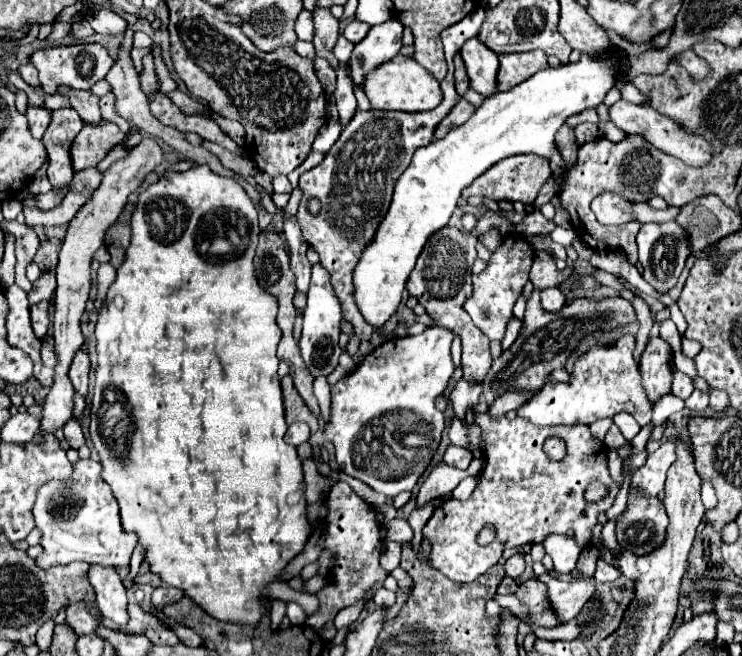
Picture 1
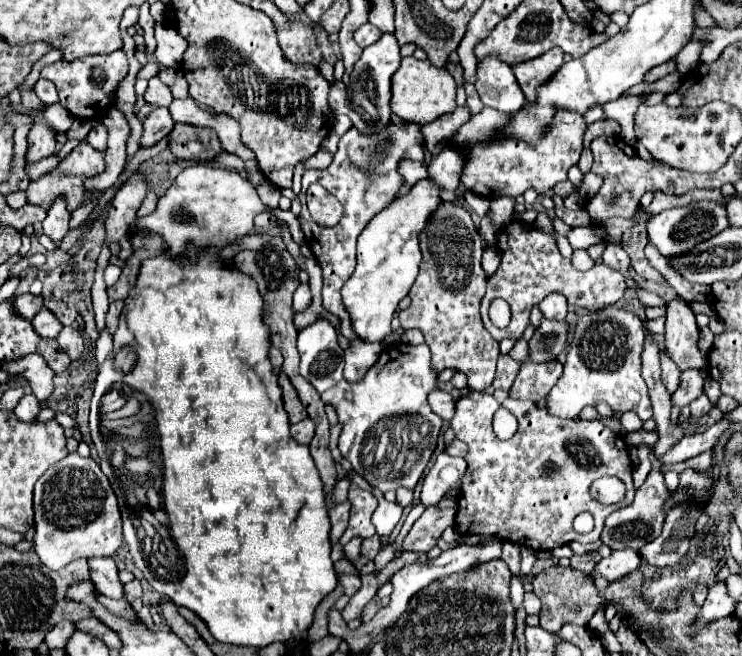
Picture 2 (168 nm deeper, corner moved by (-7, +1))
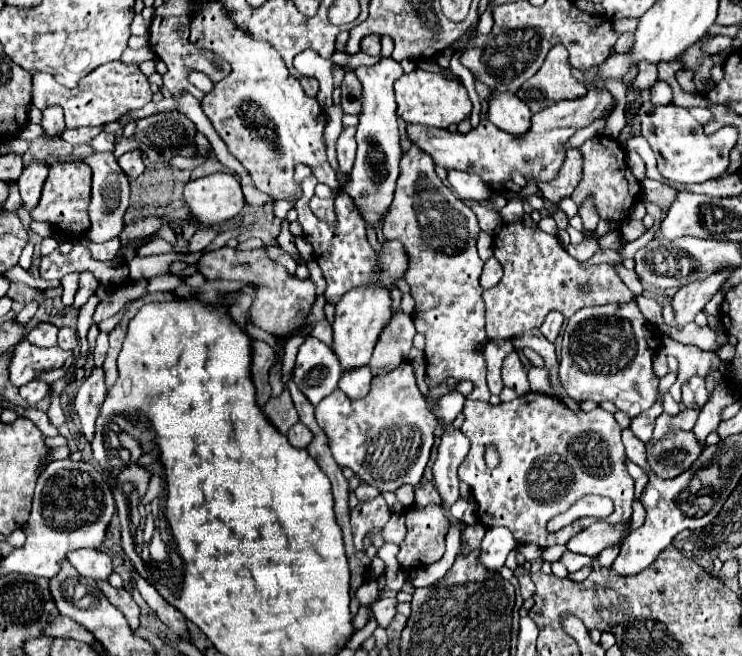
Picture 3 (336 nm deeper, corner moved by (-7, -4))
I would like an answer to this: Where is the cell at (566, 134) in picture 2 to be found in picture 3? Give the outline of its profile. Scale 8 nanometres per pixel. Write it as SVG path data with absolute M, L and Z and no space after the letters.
M589 90L585 96L575 100L561 100L553 106L533 114L531 128L523 136L511 136L503 132L489 120L481 120L477 128L467 134L449 132L439 128L423 128L417 124L407 126L409 138L419 144L437 166L445 170L461 170L477 174L491 192L503 192L507 182L511 182L513 172L521 172L527 182L551 182L557 178L559 168L565 164L565 152L569 138L579 130L589 126L595 116L605 116L613 108L613 96L605 90Z

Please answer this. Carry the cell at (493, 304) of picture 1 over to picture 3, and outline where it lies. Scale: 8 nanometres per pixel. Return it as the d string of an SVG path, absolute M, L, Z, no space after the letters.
M523 222L503 224L495 234L493 250L503 266L503 278L495 288L483 292L487 308L485 330L491 340L515 338L527 330L539 328L551 310L559 310L565 318L571 318L585 306L623 304L633 300L633 294L611 264L581 268L579 262L565 252L557 236L531 230Z

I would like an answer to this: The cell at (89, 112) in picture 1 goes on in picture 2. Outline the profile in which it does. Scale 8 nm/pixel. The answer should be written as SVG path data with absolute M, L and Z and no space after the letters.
M97 125L89 135L89 145L97 151L107 151L107 129L103 125Z

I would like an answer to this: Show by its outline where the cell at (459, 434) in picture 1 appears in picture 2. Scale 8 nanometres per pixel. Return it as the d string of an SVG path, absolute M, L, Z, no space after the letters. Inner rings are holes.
M471 391L471 395L457 401L457 411L451 421L451 427L455 429L457 439L463 439L469 445L469 451L465 455L467 469L461 481L459 509L455 519L461 535L475 535L475 533L495 535L503 541L511 541L511 543L529 547L533 551L553 551L555 547L567 545L571 541L581 541L581 535L573 529L573 519L579 513L589 511L595 517L595 529L585 535L585 543L593 543L599 539L599 531L603 531L603 523L607 515L631 503L635 495L633 477L631 477L633 473L631 459L629 459L625 437L621 433L615 433L601 419L593 419L593 421L559 419L549 415L547 407L539 407L533 401L509 397L505 403L497 403L495 397L485 391ZM499 407L505 407L507 411L511 411L519 423L517 433L509 441L501 441L493 433L493 415ZM603 475L619 477L625 483L627 493L623 501L615 505L603 505L591 497L589 493L591 483Z

